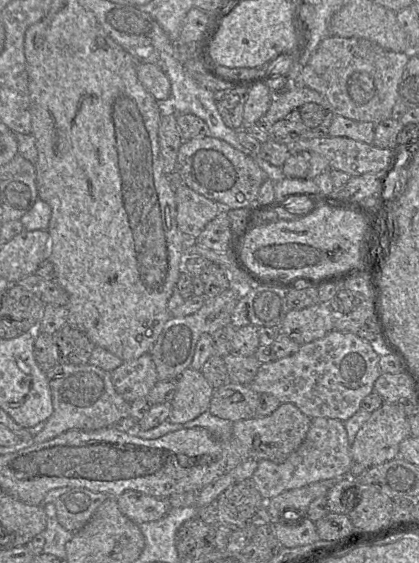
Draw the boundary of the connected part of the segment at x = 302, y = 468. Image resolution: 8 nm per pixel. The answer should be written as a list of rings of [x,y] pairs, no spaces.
[[[312,418],[306,437],[297,450],[288,458],[275,463],[270,460],[258,461],[251,479],[265,501],[291,489],[328,479],[341,479],[351,473],[352,457],[344,422],[331,418]]]

